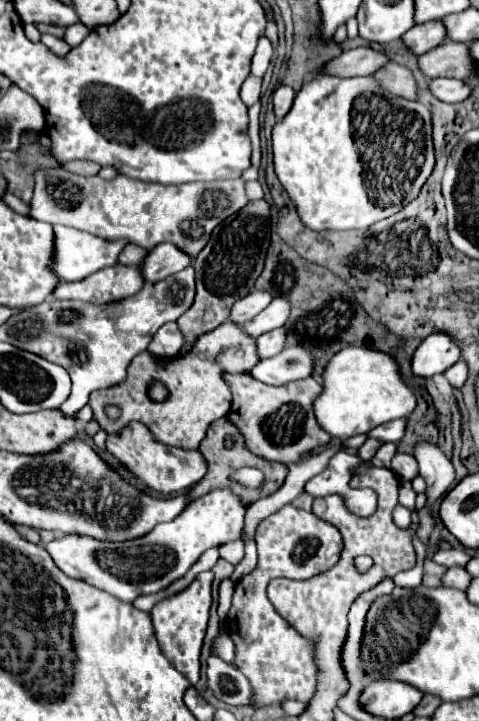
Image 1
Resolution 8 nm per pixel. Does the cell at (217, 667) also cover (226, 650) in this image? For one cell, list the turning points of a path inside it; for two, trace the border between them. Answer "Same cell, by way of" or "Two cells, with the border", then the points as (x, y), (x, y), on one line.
Two cells, with the border (214, 651), (216, 651), (216, 653), (220, 657), (222, 657), (222, 659), (225, 659), (227, 662), (233, 662)

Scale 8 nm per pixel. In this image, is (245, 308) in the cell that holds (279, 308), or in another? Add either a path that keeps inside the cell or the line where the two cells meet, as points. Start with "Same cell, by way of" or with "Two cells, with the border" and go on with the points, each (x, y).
Two cells, with the border (241, 324), (253, 319), (258, 313), (266, 309), (272, 302), (273, 297)

